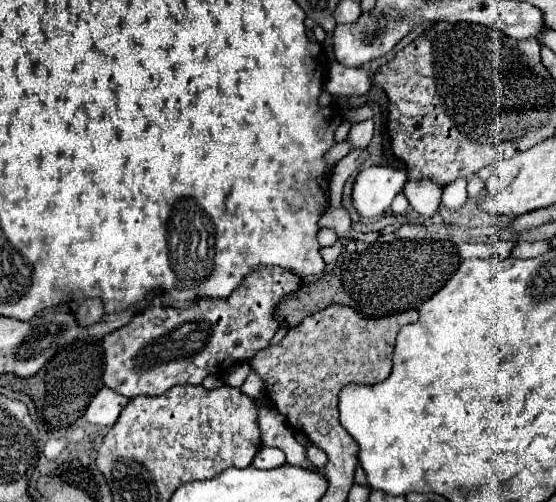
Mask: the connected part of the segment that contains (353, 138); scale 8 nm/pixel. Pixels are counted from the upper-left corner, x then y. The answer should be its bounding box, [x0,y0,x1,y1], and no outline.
[346,119,374,151]

